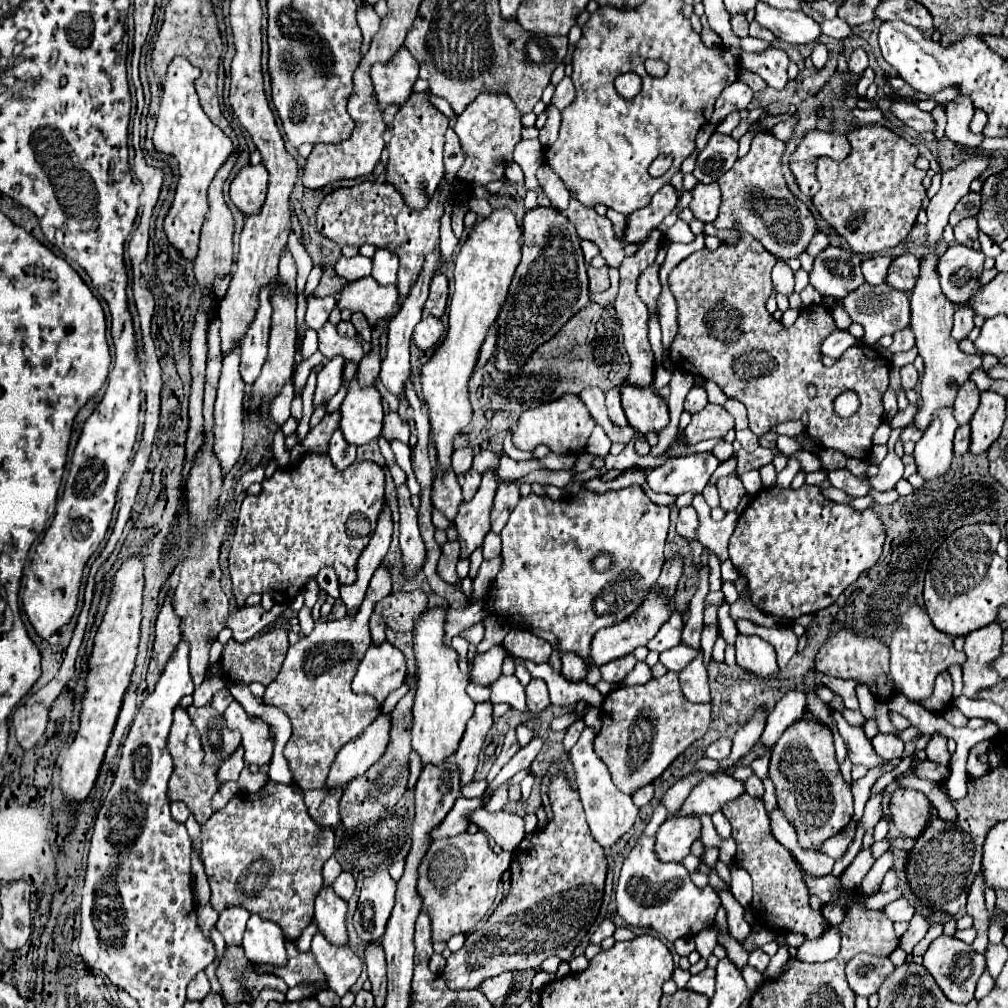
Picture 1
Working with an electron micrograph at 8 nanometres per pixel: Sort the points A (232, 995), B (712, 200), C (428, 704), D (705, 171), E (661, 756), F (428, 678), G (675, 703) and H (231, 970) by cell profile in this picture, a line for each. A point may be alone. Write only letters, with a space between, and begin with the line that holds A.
A H
B
C F
D
E G

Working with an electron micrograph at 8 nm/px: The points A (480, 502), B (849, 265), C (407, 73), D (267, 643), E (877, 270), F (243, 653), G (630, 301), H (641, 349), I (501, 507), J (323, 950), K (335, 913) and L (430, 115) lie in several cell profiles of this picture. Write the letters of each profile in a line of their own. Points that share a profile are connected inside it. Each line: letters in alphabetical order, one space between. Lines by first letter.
A
B
C
D F
E
G H
I
J
K
L

